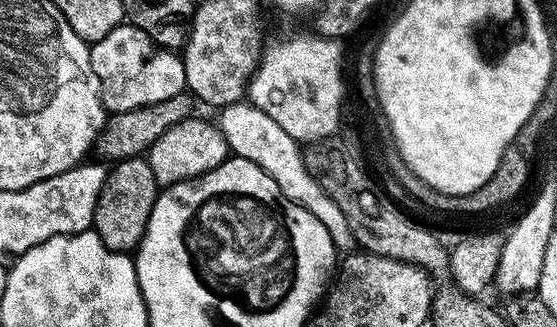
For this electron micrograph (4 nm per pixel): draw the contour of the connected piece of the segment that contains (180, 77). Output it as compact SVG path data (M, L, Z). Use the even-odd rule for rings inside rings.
M123 24L114 29L110 35L91 47L90 57L93 73L100 79L102 103L110 107L113 115L167 102L187 91L185 61L175 51L157 45L146 32L140 31L134 25Z

